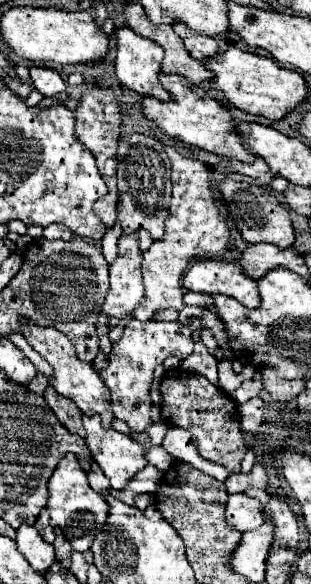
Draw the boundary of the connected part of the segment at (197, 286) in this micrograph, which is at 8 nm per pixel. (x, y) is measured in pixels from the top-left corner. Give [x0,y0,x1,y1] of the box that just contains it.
[184,260,260,308]

